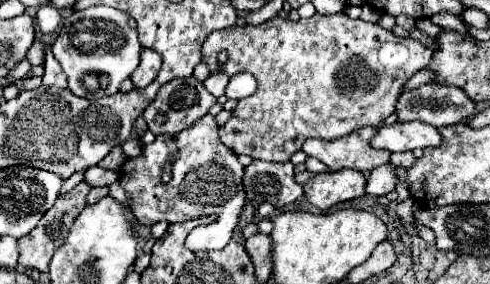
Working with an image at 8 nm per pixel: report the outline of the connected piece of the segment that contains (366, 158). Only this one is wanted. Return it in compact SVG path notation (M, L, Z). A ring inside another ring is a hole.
M363 127L347 137L335 141L319 141L307 139L303 151L309 157L319 159L327 165L329 171L339 171L343 167L357 169L361 173L369 173L371 169L389 161L389 151L377 151L371 147L371 139L375 137L375 127Z

